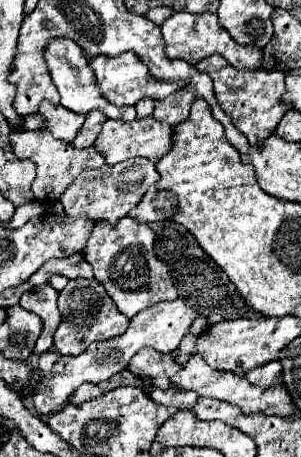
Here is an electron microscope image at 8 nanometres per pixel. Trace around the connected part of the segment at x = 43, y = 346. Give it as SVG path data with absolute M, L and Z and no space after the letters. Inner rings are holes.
M45 283L45 285L39 285L39 287L23 293L23 297L19 301L19 305L23 309L39 315L43 321L43 331L35 345L37 355L45 353L53 347L53 333L57 331L57 325L61 321L61 313L57 309L57 295L59 295L59 291L53 289L49 283Z

